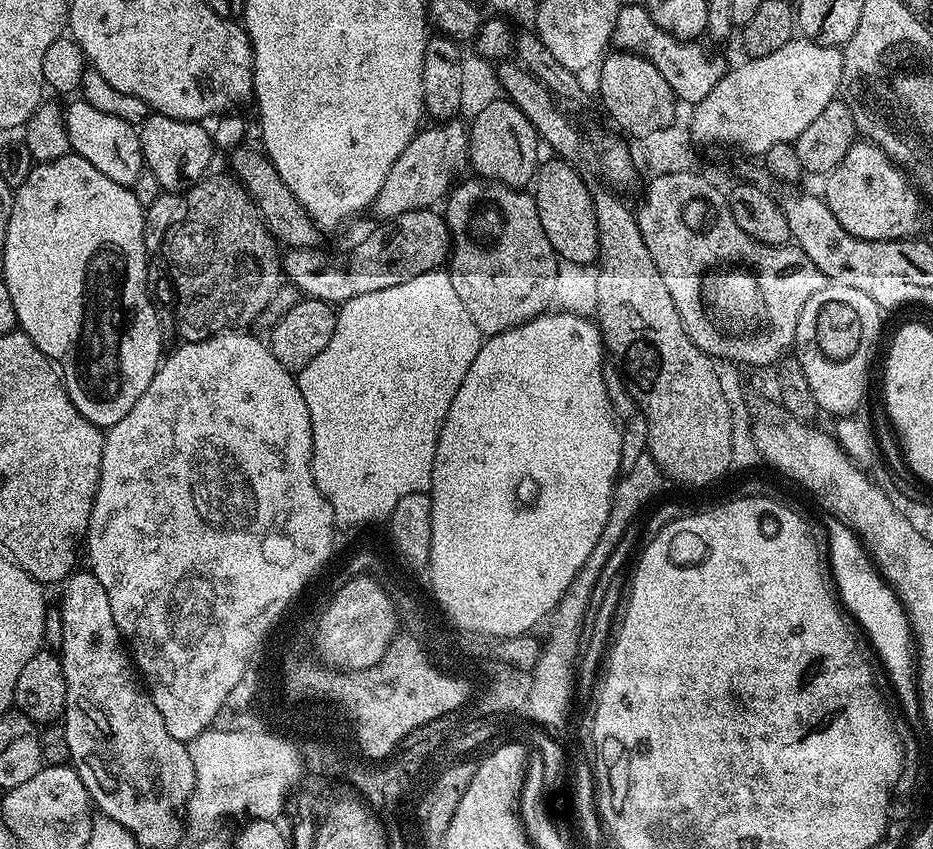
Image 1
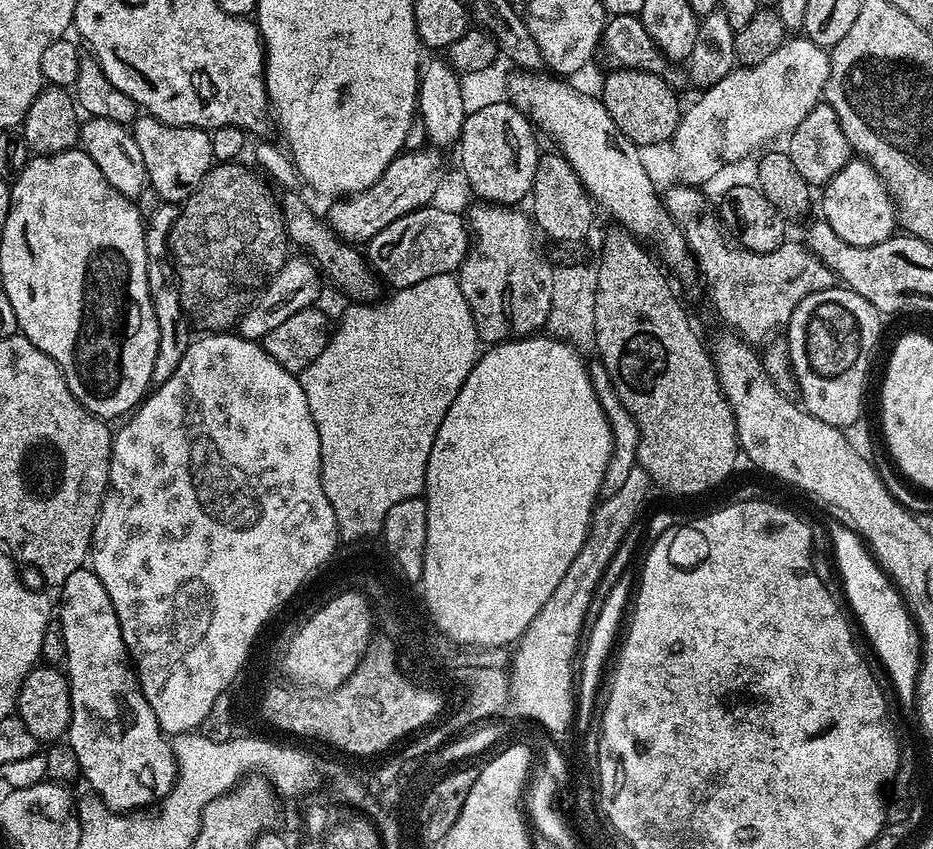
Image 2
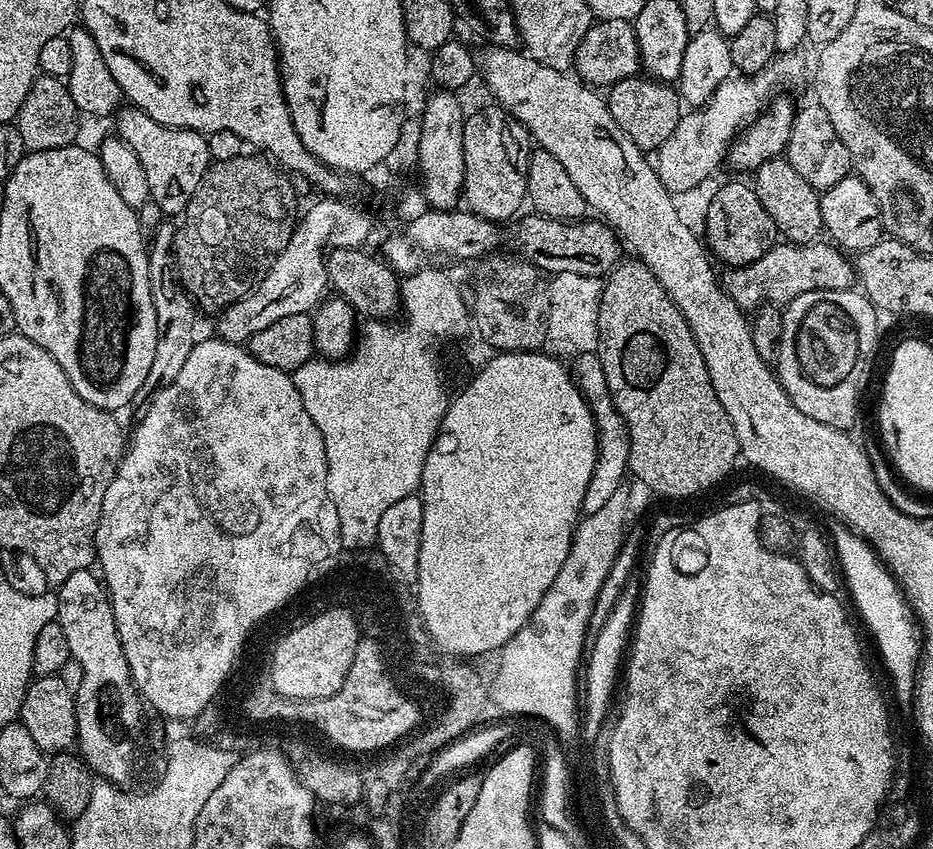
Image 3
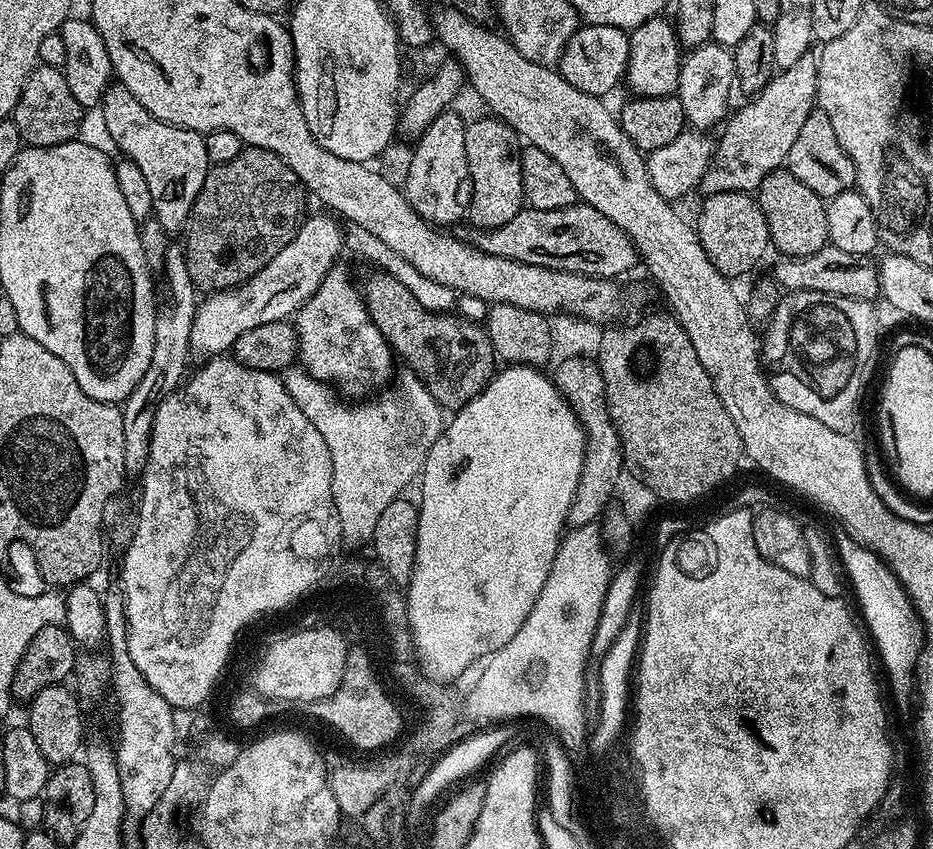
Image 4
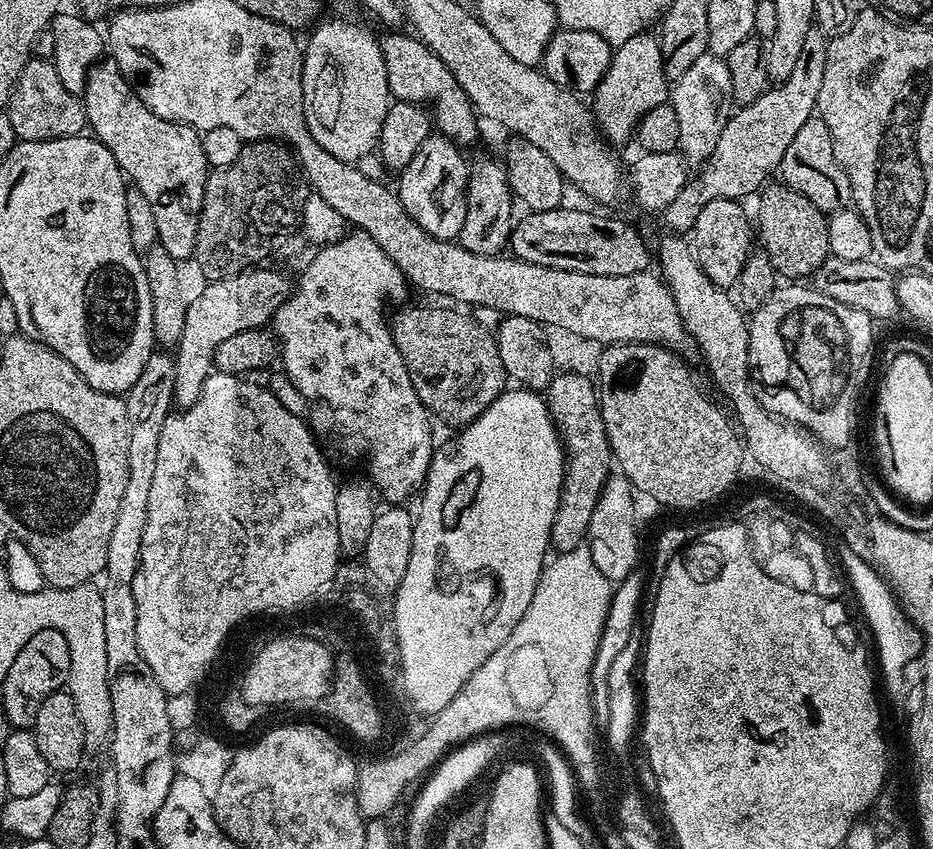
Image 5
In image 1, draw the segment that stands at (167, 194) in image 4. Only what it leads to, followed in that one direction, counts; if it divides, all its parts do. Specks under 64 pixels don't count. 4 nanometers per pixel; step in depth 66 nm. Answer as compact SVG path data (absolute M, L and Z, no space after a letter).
M149 114L139 125L138 131L147 171L158 178L163 191L184 194L196 181L204 179L209 171L208 163L212 160L214 145L212 133L203 123Z

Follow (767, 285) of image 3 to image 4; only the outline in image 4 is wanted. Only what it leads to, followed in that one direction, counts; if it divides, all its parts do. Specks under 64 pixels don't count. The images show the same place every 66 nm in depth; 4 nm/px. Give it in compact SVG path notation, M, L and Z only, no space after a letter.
M826 247L818 250L809 256L794 256L791 258L777 259L776 273L774 279L781 289L791 290L792 292L825 292L831 296L841 296L842 298L854 298L855 300L875 301L875 296L881 295L880 273L875 263L869 262L863 256L846 254L846 250L838 250L834 247Z

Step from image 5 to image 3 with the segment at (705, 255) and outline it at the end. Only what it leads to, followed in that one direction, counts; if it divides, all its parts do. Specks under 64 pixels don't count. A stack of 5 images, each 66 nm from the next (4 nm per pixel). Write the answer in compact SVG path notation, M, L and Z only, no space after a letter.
M751 183L724 184L713 194L708 213L704 216L702 236L709 253L717 261L720 259L722 263L728 264L729 269L753 264L778 243L774 218L770 218L770 214L766 214L766 206L758 202L758 194Z

